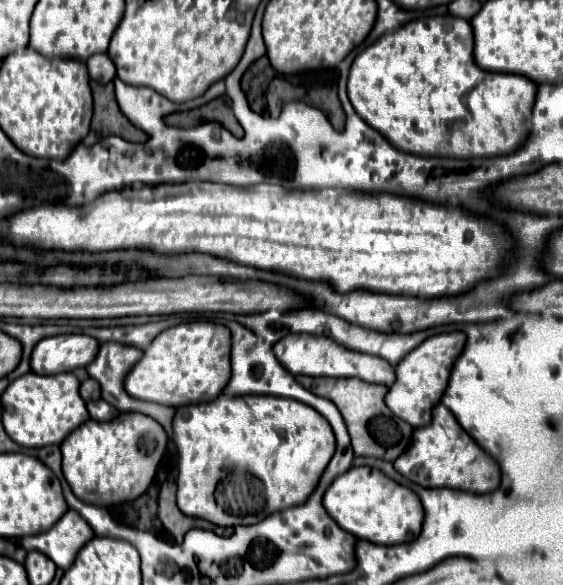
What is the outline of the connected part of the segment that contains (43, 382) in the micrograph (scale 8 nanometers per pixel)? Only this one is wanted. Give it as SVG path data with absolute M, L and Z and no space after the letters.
M28 372L18 380L14 380L2 396L2 406L4 406L2 422L8 436L26 448L62 444L62 440L72 430L76 430L80 424L84 424L90 418L86 404L78 394L78 388L80 382L72 372L54 374L54 376L40 376L36 372Z

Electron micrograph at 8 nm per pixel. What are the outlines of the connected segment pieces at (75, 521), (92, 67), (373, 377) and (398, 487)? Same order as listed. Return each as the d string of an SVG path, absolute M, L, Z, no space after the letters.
M68 510L48 532L26 536L20 540L24 550L38 550L44 552L48 558L54 560L58 568L68 568L80 548L94 538L90 524L80 518L78 512Z
M94 54L88 58L86 62L90 78L98 84L108 84L116 78L116 68L112 64L112 60L106 54Z
M288 334L282 340L278 340L274 344L274 354L280 360L280 364L296 374L306 374L306 376L332 376L332 378L362 378L366 382L372 384L386 384L392 386L392 380L396 380L394 376L394 368L384 362L382 358L376 356L368 356L362 352L352 352L340 344L336 344L334 340L328 340L326 336L308 336L308 334Z
M370 466L350 468L338 476L324 494L324 508L346 532L360 540L382 546L416 540L424 522L424 508L420 498L410 488L394 482L384 472Z

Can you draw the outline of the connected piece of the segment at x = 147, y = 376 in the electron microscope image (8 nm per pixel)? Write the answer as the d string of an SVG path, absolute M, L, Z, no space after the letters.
M188 322L154 338L142 360L126 376L126 392L138 400L184 406L214 400L230 380L230 330L214 322Z

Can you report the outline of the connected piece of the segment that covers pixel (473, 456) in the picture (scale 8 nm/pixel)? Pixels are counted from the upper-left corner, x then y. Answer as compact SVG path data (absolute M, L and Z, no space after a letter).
M444 404L434 408L434 418L428 426L414 430L412 446L400 456L400 460L394 462L394 468L412 482L426 488L456 488L476 494L496 490L502 478L498 462L478 448L478 444L464 432L464 428L460 428Z

